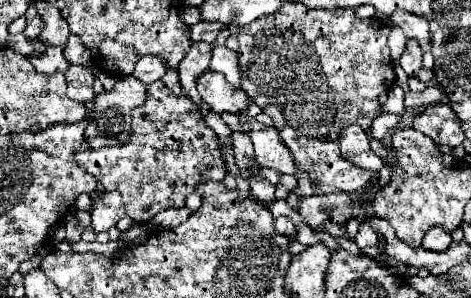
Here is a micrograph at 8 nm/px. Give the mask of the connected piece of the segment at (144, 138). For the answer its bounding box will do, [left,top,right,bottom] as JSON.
[77,81,227,221]

